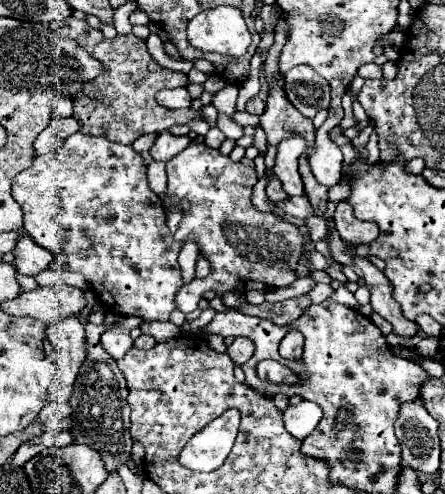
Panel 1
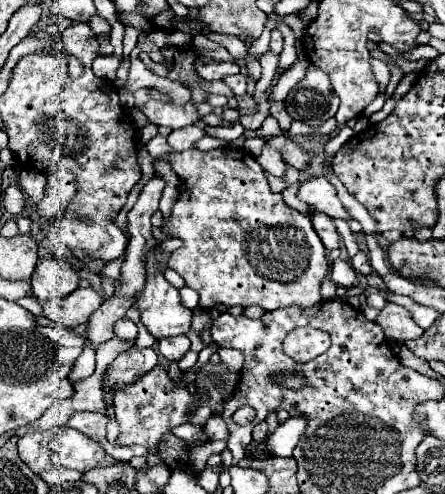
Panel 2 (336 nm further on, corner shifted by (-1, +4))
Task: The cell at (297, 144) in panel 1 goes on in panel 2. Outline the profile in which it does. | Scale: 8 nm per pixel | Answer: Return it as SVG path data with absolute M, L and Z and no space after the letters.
M312 176L306 182L300 182L296 196L318 212L324 212L332 218L350 220L350 214L344 210L336 196L336 188L324 176Z

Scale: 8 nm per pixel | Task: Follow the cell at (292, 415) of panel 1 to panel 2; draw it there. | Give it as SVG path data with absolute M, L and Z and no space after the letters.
M290 416L288 420L280 422L278 428L268 436L266 448L274 456L292 456L300 436L306 432L308 418L306 416Z

